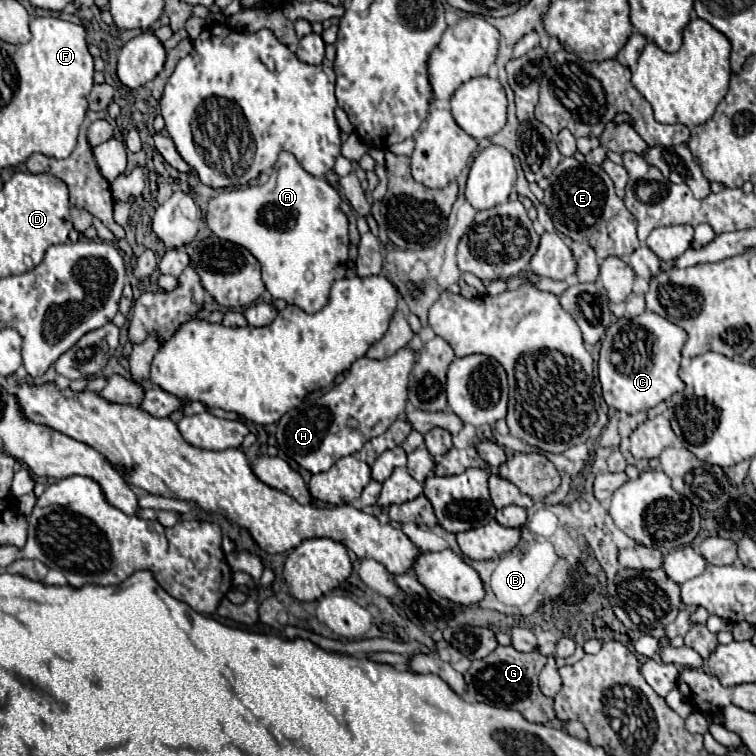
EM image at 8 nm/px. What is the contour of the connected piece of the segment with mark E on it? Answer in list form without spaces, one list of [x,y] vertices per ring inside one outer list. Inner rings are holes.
[[[564,158],[550,176],[550,182],[554,192],[548,214],[558,232],[572,240],[588,242],[596,250],[598,258],[632,254],[640,246],[636,220],[626,210],[622,198],[616,196],[614,184],[602,166],[586,162],[580,164],[576,158]]]

